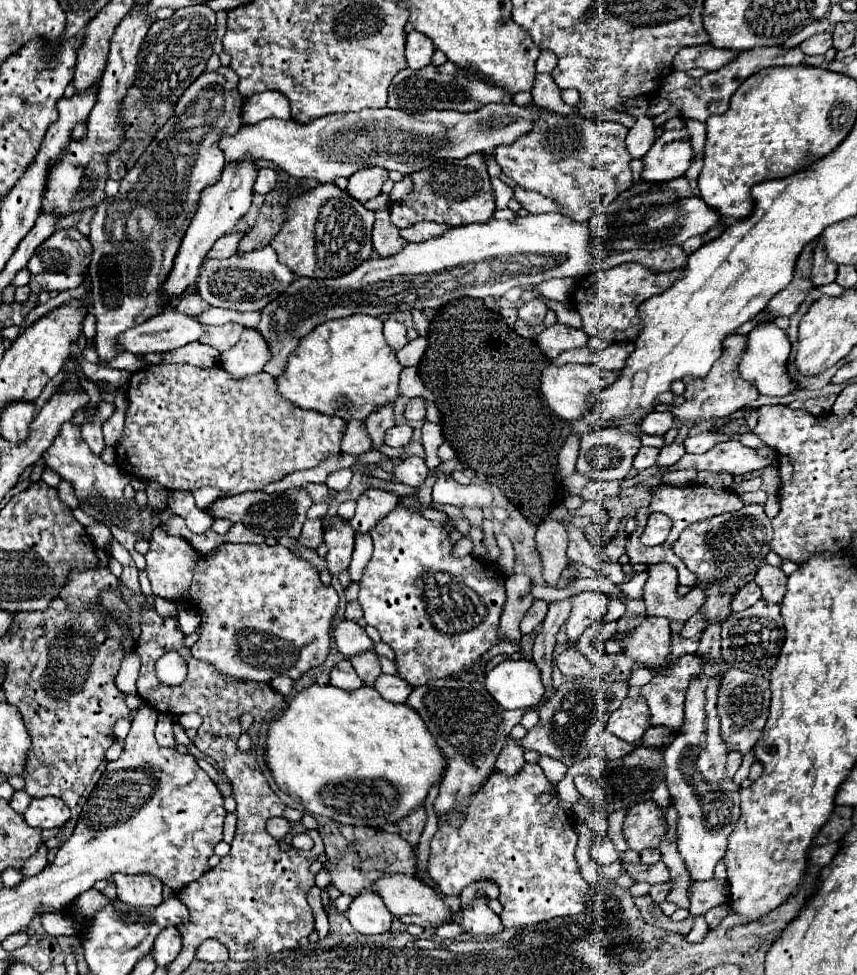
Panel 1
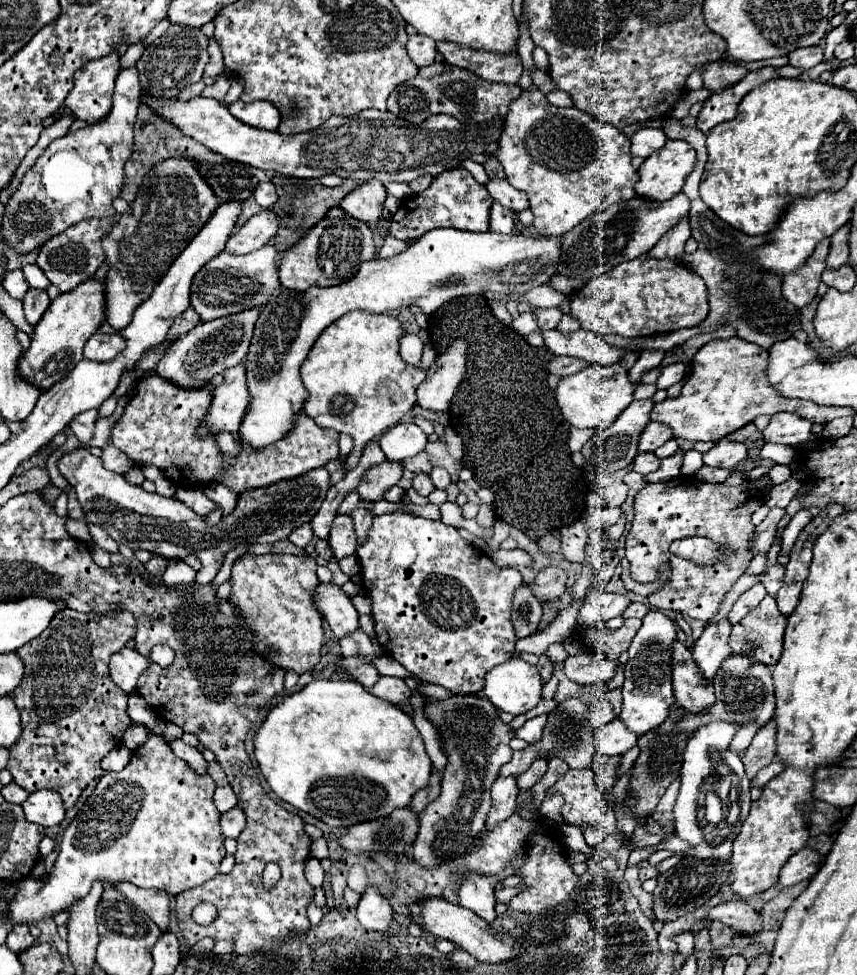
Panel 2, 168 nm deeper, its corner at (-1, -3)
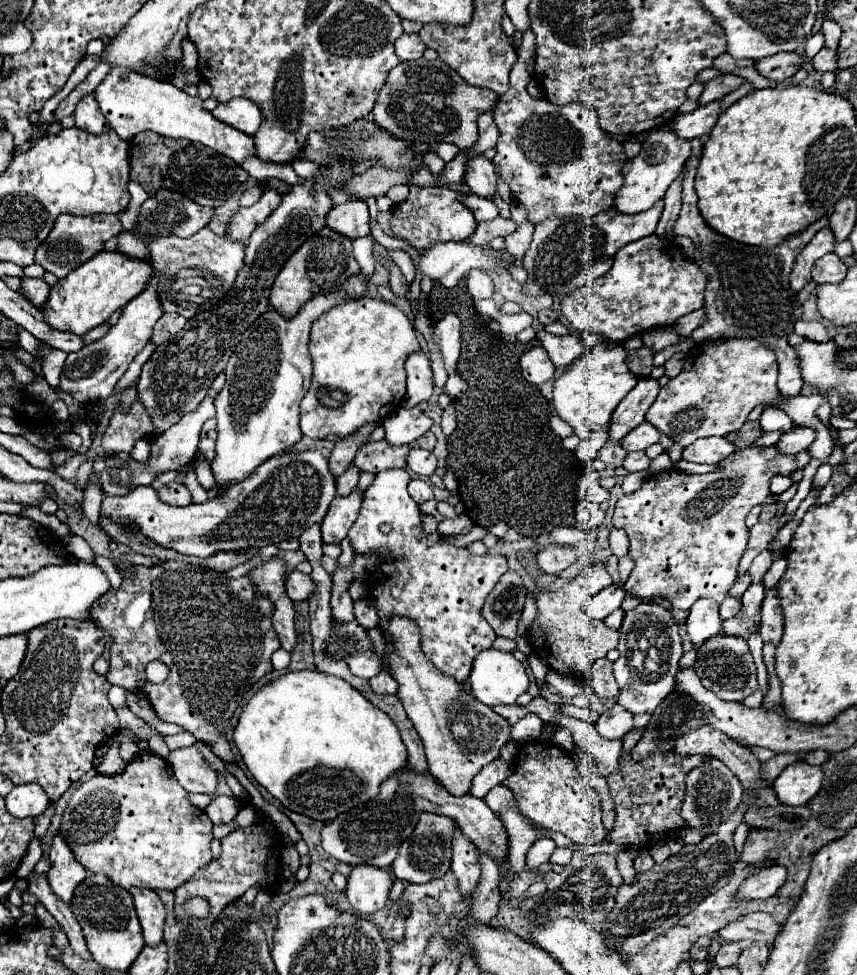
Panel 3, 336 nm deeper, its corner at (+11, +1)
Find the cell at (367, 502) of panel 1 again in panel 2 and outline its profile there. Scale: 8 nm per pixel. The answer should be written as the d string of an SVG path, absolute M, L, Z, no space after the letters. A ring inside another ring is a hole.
M383 461L379 465L373 465L365 471L363 479L357 485L357 491L367 501L381 501L383 493L395 485L403 475L403 463L401 461Z

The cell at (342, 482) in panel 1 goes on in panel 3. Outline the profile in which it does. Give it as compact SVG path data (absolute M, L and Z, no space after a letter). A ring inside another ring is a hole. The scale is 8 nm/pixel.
M359 299L343 305L335 305L321 315L311 327L309 355L313 361L313 381L307 395L301 401L301 431L307 437L323 439L329 433L345 437L361 429L365 423L375 423L395 413L405 397L405 357L419 349L415 329L409 319L391 303L379 299Z

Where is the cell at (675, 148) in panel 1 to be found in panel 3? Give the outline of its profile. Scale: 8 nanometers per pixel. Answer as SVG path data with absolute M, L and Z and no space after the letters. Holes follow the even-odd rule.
M653 129L643 141L641 153L633 159L627 159L623 165L625 183L615 195L615 209L621 213L639 213L649 209L655 201L663 199L667 187L679 177L687 157L691 155L691 143L677 137L671 129Z

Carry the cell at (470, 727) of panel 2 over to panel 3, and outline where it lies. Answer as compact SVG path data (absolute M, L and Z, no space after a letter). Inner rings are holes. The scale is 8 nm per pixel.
M421 813L415 831L411 833L409 839L403 841L403 845L399 847L399 855L391 865L397 879L409 883L427 883L435 877L443 877L443 873L449 871L451 863L453 831L455 831L455 819L435 813Z

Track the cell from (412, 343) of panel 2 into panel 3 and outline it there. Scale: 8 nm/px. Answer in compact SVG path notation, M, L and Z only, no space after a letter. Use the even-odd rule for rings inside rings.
M425 349L407 355L405 371L407 371L407 397L403 401L403 407L415 407L421 401L427 401L433 393L433 381L431 381L433 373Z

